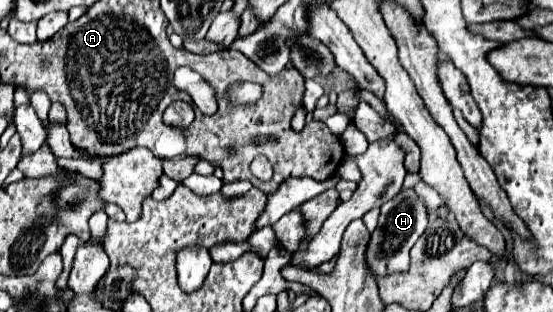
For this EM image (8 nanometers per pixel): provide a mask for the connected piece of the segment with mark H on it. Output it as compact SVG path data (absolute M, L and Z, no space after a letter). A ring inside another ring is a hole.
M414 189L398 193L398 197L390 199L386 205L380 207L380 221L374 233L370 235L370 241L366 245L366 265L374 279L384 277L386 273L406 273L410 269L410 249L422 237L428 225L428 215L424 205L414 195Z

